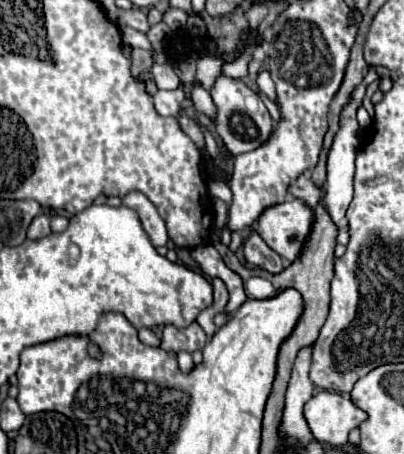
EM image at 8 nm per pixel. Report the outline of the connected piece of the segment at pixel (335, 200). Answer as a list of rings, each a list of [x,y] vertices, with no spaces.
[[[370,68],[362,84],[358,84],[350,96],[350,102],[342,108],[342,114],[340,114],[340,130],[338,134],[334,136],[334,142],[332,142],[332,148],[328,152],[328,178],[326,178],[326,198],[324,198],[324,208],[328,210],[332,222],[340,228],[348,226],[346,222],[346,210],[352,202],[352,196],[354,196],[354,158],[360,150],[360,140],[358,140],[358,130],[360,130],[360,124],[356,120],[356,110],[362,106],[362,98],[366,94],[366,86],[372,83],[378,78],[378,75],[374,68]]]

